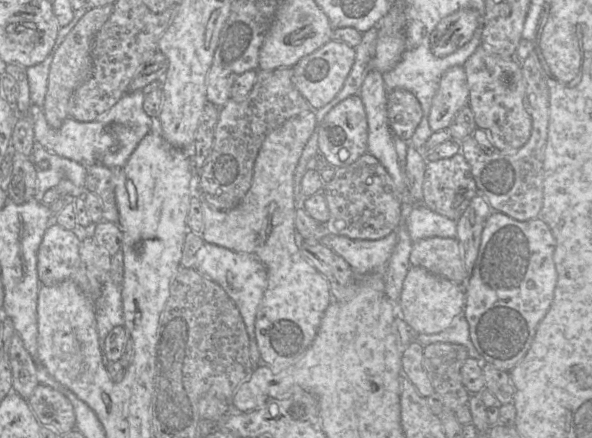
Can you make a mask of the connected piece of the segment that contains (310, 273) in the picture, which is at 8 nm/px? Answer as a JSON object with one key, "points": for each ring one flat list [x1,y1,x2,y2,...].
{"points":[[310,110,307,111,306,113,301,113,300,115,288,119,285,123,283,123,281,126,279,126,278,128,276,128,267,135,259,150,258,156,255,161,252,185,247,194,245,195,245,197,243,198,243,200,241,201,241,203,237,207,227,211,217,210,208,204,208,202,203,197,200,188,197,191,198,193,192,194,192,195,197,195,201,199,203,213,204,213,204,229,201,236,206,243,215,244,240,253,255,255,267,268,268,284,263,299,257,308,256,320,255,320,255,337,260,352,260,356,262,359,261,364,267,364,267,366,270,368,280,368,282,366,290,365,296,362,303,355,303,353,311,345,316,336,316,333,318,331,325,310,333,301,328,280,303,257,299,247,296,244,296,235,295,235,296,210,299,205,296,202,295,193,294,193,294,173,297,164,299,162,299,159,301,157,301,154,303,152,303,149,306,143,308,142,310,136,313,134,315,128,316,128,315,110]]}

